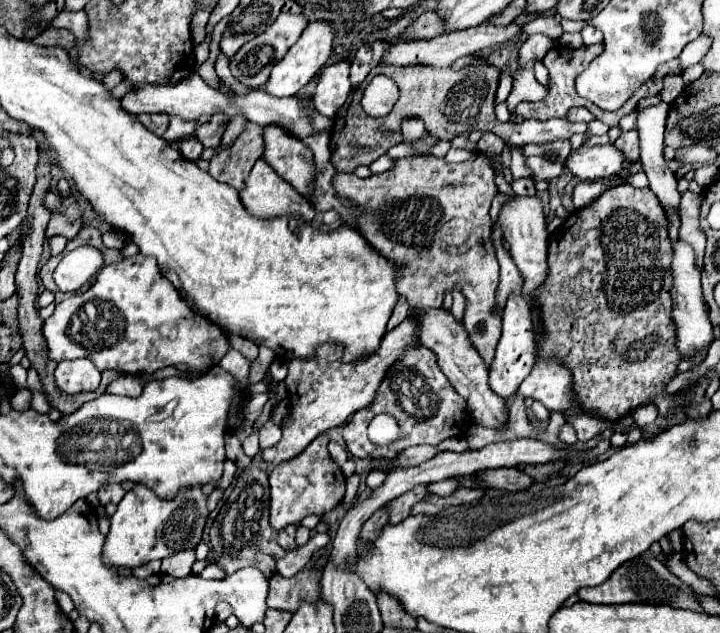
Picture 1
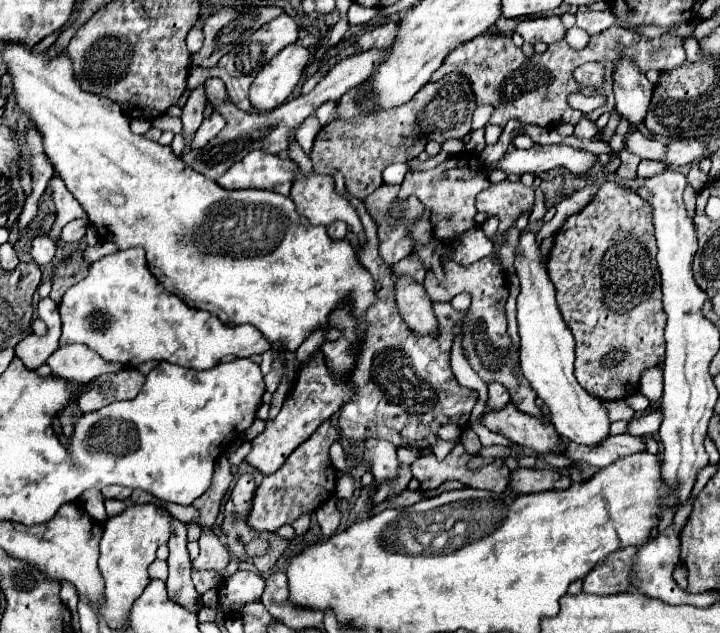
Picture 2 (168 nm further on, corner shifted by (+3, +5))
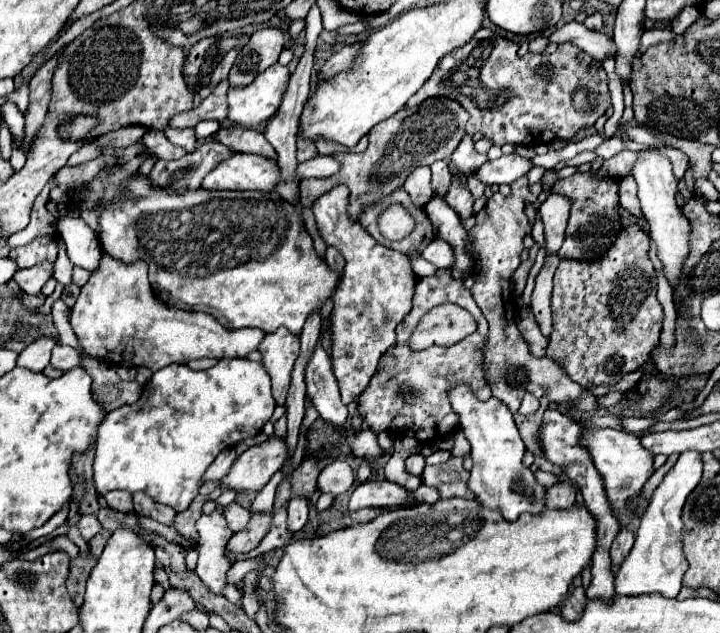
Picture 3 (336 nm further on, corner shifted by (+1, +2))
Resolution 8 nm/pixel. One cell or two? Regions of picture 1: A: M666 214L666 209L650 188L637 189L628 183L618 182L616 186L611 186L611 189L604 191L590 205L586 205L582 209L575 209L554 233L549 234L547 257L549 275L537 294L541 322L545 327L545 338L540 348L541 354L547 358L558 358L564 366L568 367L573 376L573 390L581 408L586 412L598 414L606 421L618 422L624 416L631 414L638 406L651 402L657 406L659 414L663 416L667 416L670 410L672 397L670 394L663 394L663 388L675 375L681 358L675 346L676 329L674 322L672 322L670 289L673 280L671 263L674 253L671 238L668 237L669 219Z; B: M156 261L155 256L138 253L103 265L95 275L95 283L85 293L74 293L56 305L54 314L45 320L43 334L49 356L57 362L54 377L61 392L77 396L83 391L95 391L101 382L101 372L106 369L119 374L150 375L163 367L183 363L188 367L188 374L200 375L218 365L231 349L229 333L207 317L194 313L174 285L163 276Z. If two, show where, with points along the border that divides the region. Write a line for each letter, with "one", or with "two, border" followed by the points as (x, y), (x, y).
A: one
B: two, border (57, 362), (64, 359), (85, 357), (91, 360), (100, 372)

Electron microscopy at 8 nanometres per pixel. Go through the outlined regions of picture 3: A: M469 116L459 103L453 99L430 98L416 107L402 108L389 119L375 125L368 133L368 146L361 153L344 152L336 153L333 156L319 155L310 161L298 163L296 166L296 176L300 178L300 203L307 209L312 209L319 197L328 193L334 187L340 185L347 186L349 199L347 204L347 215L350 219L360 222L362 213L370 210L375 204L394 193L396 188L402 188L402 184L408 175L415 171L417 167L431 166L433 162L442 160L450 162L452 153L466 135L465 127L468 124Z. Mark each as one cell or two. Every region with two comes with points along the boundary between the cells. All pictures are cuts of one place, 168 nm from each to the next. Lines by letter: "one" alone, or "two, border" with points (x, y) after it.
A: two, border (333, 156), (340, 164), (340, 168), (336, 173), (326, 178), (304, 177), (300, 179)

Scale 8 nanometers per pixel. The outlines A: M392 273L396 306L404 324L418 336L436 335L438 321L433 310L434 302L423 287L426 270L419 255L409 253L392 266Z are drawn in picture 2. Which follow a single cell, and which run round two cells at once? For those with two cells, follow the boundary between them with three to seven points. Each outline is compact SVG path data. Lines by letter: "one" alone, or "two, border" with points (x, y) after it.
A: two, border (393, 275), (397, 277), (404, 275), (422, 283)

